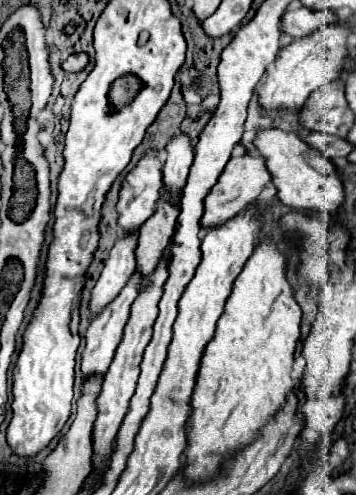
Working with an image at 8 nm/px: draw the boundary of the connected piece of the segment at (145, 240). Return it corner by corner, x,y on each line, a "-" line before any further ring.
162,191
156,203
154,215
140,227
140,237
136,247
136,269
144,275
144,281
140,287
144,287
146,277
154,271
164,249
168,247
174,235
178,213
180,213
180,207
168,207
168,203
164,203
164,191

